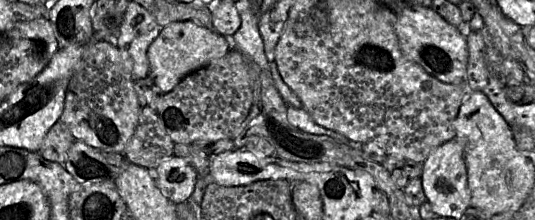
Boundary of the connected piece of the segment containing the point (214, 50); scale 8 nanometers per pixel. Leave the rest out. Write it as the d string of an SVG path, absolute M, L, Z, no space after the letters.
M192 21L173 22L163 27L148 49L150 75L153 76L155 85L168 93L188 74L222 58L230 49L229 41L214 30Z

